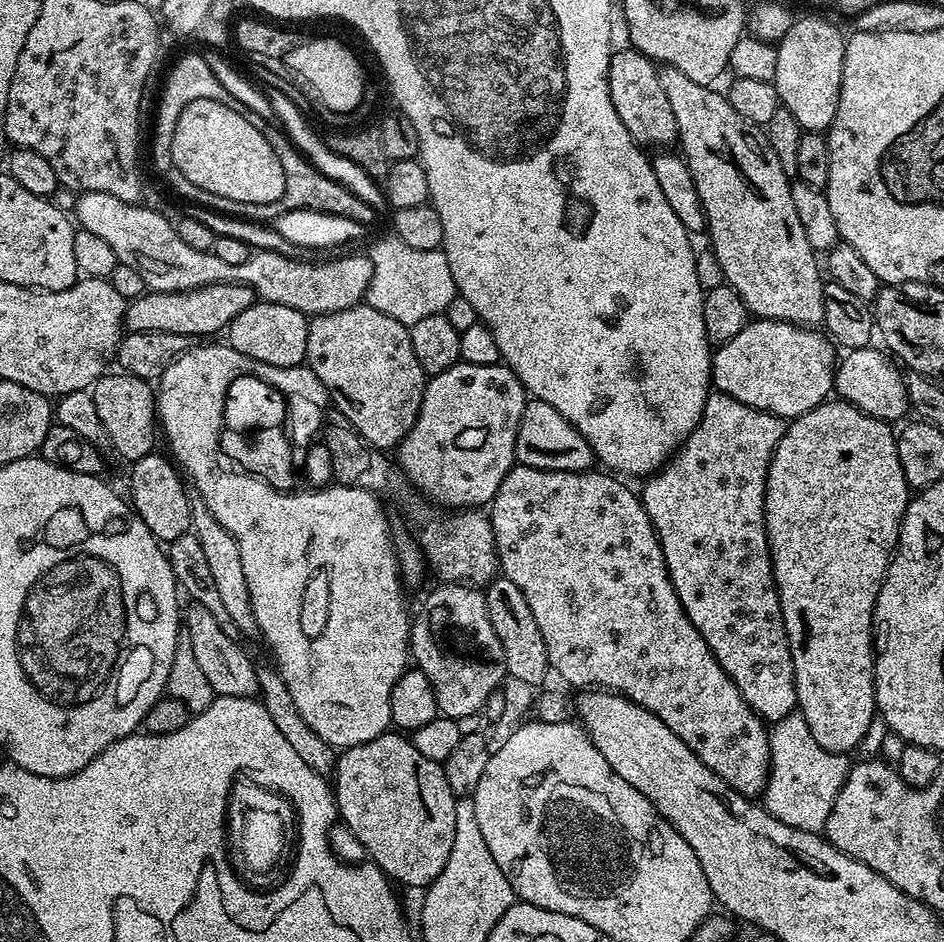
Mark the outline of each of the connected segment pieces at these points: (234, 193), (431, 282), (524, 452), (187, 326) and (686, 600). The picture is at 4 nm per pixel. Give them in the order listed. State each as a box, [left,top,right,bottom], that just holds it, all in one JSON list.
[[172,100,283,204],[365,236,458,328],[516,398,594,472],[124,282,254,338],[642,390,798,722]]

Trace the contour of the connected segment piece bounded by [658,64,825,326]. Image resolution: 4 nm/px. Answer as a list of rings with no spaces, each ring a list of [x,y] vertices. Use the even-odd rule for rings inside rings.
[[[665,64],[659,69],[658,75],[660,77],[660,85],[662,86],[662,94],[666,94],[666,102],[670,102],[670,110],[674,110],[679,151],[688,164],[690,174],[694,178],[694,186],[698,190],[700,205],[704,207],[706,236],[712,239],[710,251],[718,258],[718,266],[722,266],[722,274],[725,281],[746,302],[749,313],[753,317],[761,320],[785,320],[791,324],[799,324],[801,326],[823,325],[825,281],[822,279],[822,268],[821,265],[819,268],[812,261],[814,253],[810,242],[806,242],[806,230],[802,230],[802,221],[798,219],[798,214],[794,211],[794,198],[792,197],[793,181],[782,170],[782,162],[778,162],[778,154],[774,154],[774,150],[770,150],[770,142],[767,135],[757,125],[746,122],[746,118],[742,118],[742,114],[738,114],[738,110],[734,110],[734,106],[730,106],[727,95],[720,93],[719,96],[714,90],[715,87],[699,84],[698,82],[690,82],[690,78],[686,78],[686,74],[682,74],[682,70],[678,70],[669,64]]]

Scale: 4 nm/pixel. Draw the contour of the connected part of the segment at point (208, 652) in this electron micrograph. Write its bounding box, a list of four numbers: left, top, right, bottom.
[182,601,257,697]

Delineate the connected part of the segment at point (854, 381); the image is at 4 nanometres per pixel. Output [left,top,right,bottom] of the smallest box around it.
[835,346,910,421]

